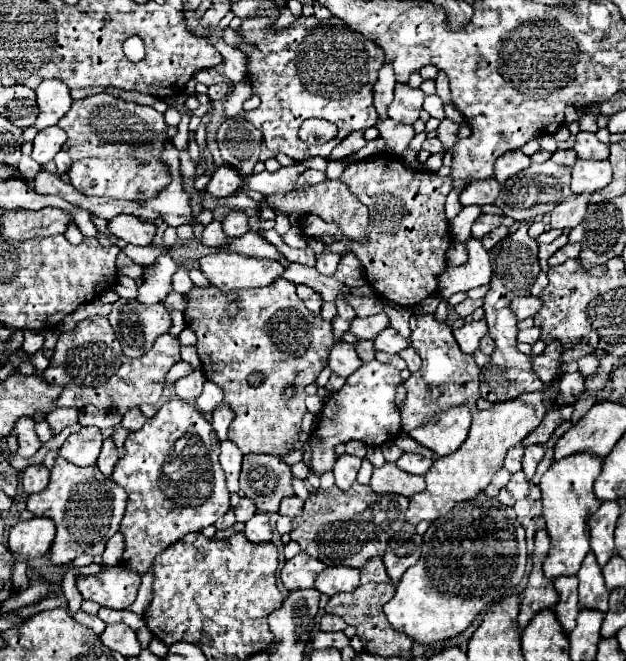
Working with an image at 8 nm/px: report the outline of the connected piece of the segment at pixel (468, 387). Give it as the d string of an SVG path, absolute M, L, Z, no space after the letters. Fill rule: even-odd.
M424 314L418 318L418 328L412 332L410 340L422 358L422 368L404 382L408 396L402 408L402 430L410 432L426 418L432 418L456 404L466 404L472 412L476 412L476 400L480 398L480 368L474 362L474 356L464 354L454 342L452 328L444 322L436 322L432 314Z

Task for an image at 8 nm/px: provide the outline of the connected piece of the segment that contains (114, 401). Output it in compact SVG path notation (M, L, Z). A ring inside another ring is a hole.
M92 316L80 322L74 330L64 332L54 348L50 366L44 370L44 378L50 384L60 384L64 390L56 398L58 406L82 410L86 406L106 410L130 410L142 404L158 404L164 388L164 378L180 360L178 338L164 334L154 346L140 358L128 358L120 350L120 342L106 316Z

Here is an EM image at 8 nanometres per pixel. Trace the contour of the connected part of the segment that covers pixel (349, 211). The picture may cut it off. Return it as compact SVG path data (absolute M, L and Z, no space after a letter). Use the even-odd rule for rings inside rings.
M324 180L324 182L314 184L314 186L300 190L300 192L272 194L272 196L266 196L264 200L270 208L278 208L284 214L294 214L294 212L316 214L326 222L336 222L348 238L352 238L356 242L364 242L366 228L368 228L368 208L362 202L358 202L358 198L354 198L350 188L346 184L342 184L340 180Z

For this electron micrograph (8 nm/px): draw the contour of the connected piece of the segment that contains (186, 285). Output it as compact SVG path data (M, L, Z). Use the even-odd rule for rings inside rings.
M179 268L173 276L173 290L184 295L187 294L193 286L194 283L188 276L188 273L185 270L182 270L182 268Z

